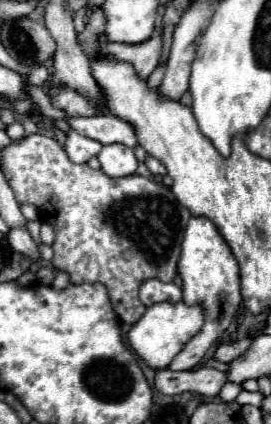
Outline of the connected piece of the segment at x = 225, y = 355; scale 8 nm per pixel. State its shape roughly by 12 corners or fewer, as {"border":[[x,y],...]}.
{"border":[[249,338],[221,344],[213,352],[219,362],[231,362],[249,348]]}

